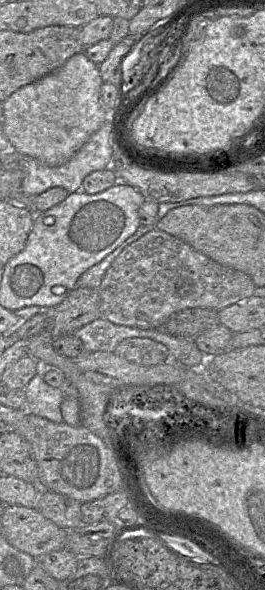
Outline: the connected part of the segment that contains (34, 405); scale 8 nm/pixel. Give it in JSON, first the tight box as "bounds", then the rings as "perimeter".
{"bounds":[25,371,64,423],"perimeter":[[[40,371],[25,386],[25,410],[54,423],[63,423],[60,405],[64,400],[64,389],[54,388],[43,379]]]}

